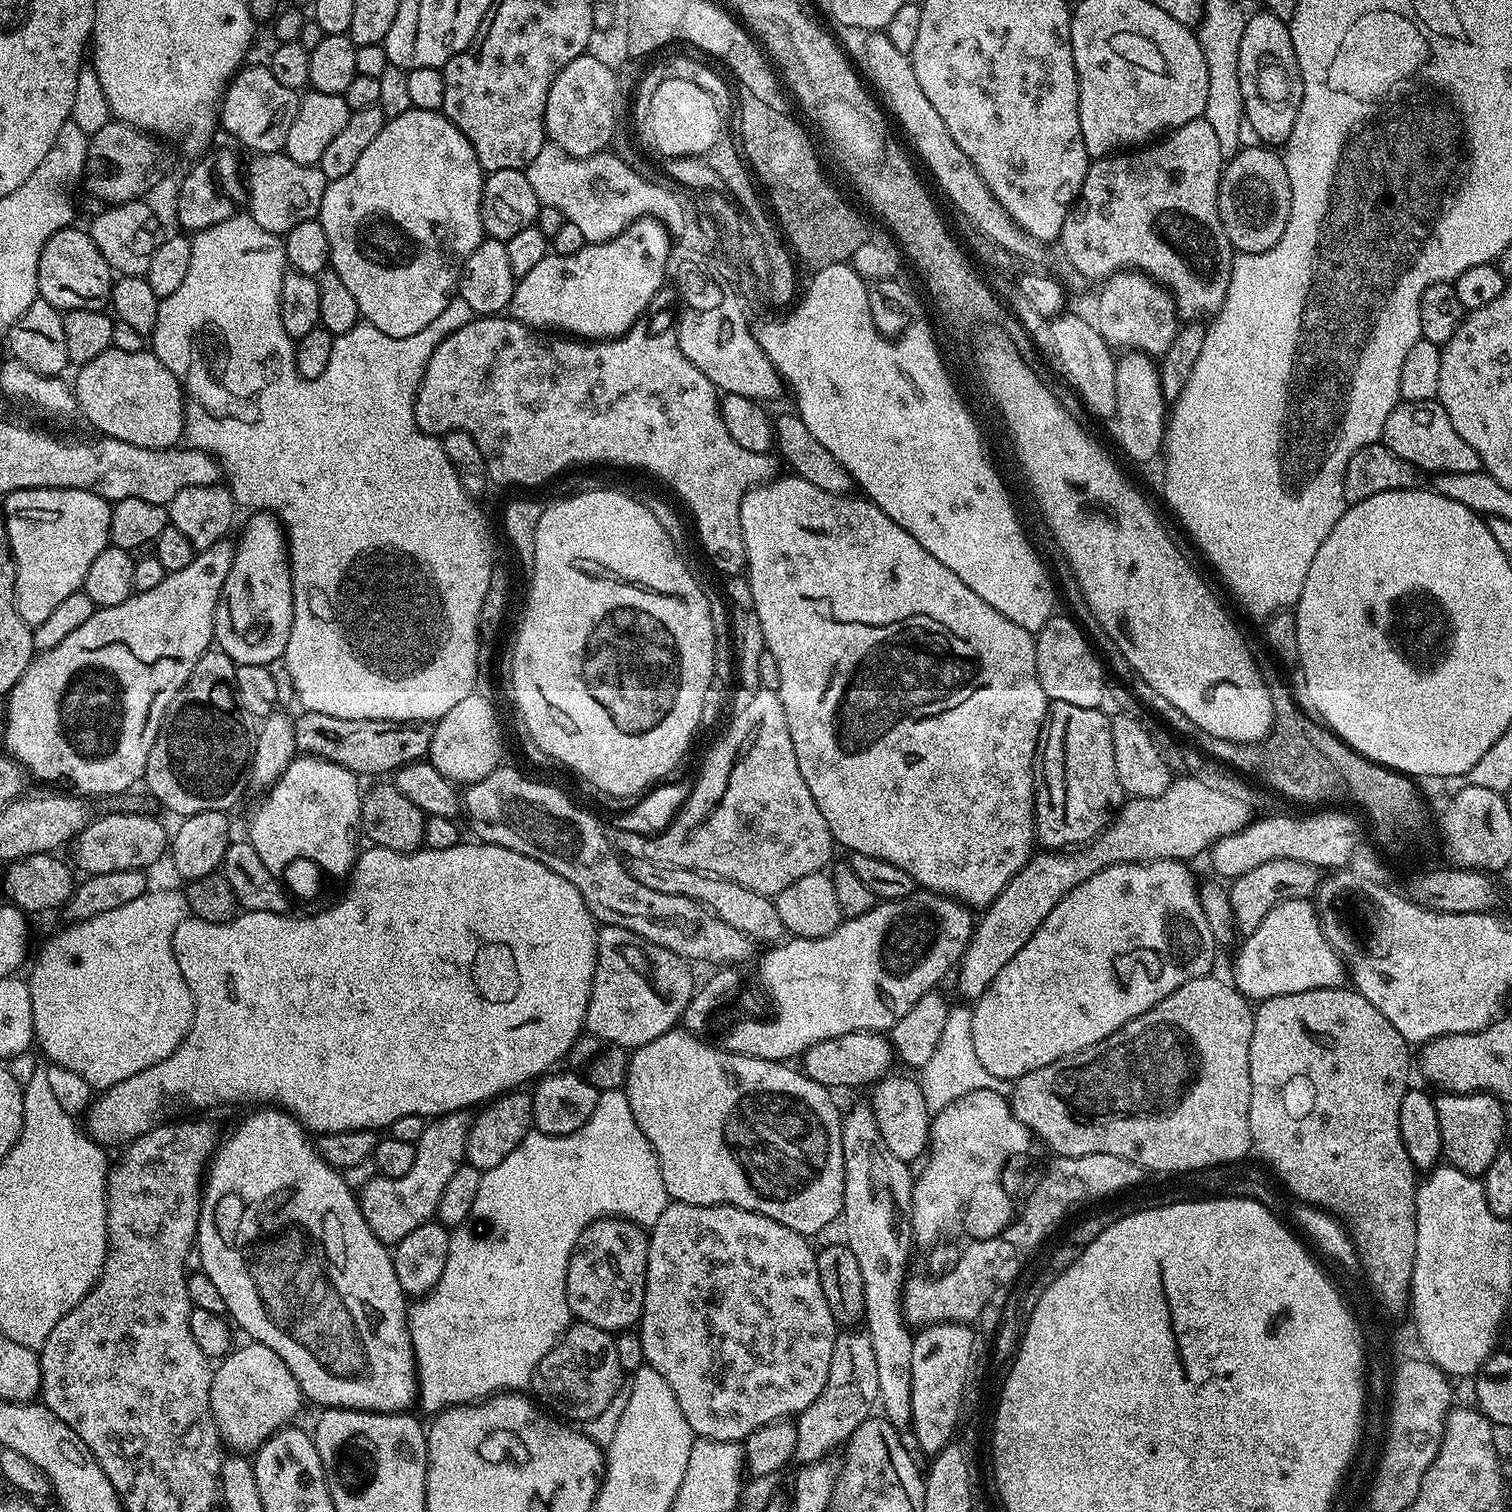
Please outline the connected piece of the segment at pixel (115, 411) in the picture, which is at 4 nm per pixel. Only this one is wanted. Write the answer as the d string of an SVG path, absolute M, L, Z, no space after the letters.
M110 347L98 358L79 365L74 381L76 407L79 415L84 415L94 427L100 431L101 437L109 436L122 442L130 442L130 446L146 446L147 448L175 448L184 440L184 417L186 415L186 397L180 387L178 378L164 363L157 358L155 352L145 350L131 352Z

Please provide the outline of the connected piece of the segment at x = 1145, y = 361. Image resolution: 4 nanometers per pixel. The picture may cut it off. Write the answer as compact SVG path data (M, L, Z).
M1125 351L1116 361L1116 440L1132 460L1144 464L1161 455L1166 431L1166 401L1157 361L1144 352Z

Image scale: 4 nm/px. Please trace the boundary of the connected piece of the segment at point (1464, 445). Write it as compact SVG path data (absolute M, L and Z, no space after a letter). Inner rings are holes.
M1427 400L1426 402L1403 401L1396 405L1395 410L1386 420L1382 443L1398 458L1406 458L1406 462L1414 462L1421 473L1439 474L1470 474L1481 471L1482 465L1474 446L1454 430L1454 422L1450 422L1450 414L1440 405L1440 401Z

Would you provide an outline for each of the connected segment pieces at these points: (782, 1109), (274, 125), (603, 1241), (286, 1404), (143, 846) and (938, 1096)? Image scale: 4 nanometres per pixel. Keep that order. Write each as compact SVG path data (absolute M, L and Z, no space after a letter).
M673 1030L654 1038L654 1042L646 1042L646 1046L635 1049L628 1058L628 1073L624 1079L623 1090L630 1102L630 1110L634 1110L634 1122L638 1122L638 1130L646 1134L654 1154L658 1158L658 1166L662 1170L662 1182L666 1182L666 1194L669 1201L694 1206L714 1206L715 1204L733 1204L742 1210L750 1210L758 1214L766 1214L766 1218L774 1218L774 1222L782 1222L782 1226L790 1226L798 1234L812 1238L815 1232L823 1230L827 1224L837 1223L844 1210L844 1159L842 1158L842 1112L833 1100L833 1093L818 1082L805 1076L799 1067L778 1060L766 1058L750 1058L737 1052L729 1052L723 1047L715 1048L707 1044L704 1038L688 1030Z
M263 63L250 64L241 67L225 87L218 105L219 127L224 127L238 143L245 144L252 154L281 151L286 134L290 134L294 114L298 114L300 96L297 89L282 86Z
M595 1220L578 1238L566 1274L568 1305L577 1321L619 1334L639 1325L644 1309L649 1233L633 1220Z
M255 1342L245 1345L233 1349L213 1369L210 1406L221 1441L231 1451L252 1454L280 1428L295 1421L292 1419L302 1405L302 1393L294 1374L290 1374L290 1366L270 1346Z
M112 812L93 824L92 821L85 823L74 837L71 848L72 856L76 859L75 867L80 867L81 873L90 876L114 874L114 870L148 870L163 856L165 859L170 848L170 832L164 829L162 821L152 816L142 816L138 812Z
M953 1007L946 1018L946 1026L942 1029L942 1039L926 1062L924 1068L919 1069L918 1083L922 1090L922 1098L926 1098L926 1106L933 1113L938 1113L946 1106L950 1106L958 1098L978 1090L992 1090L1003 1093L1005 1081L999 1080L982 1062L978 1062L978 1054L974 1054L974 1034L972 1033L972 1008Z

